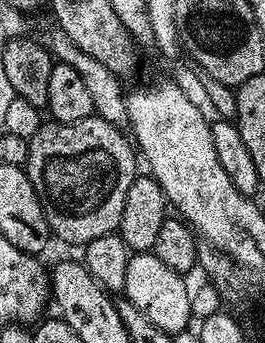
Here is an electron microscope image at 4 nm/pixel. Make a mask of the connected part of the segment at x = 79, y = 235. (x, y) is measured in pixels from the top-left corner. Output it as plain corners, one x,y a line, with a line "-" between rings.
94,115
79,123
42,124
30,140
27,172
56,240
83,247
99,235
118,232
127,187
139,173
138,154
130,138
121,132
118,126

